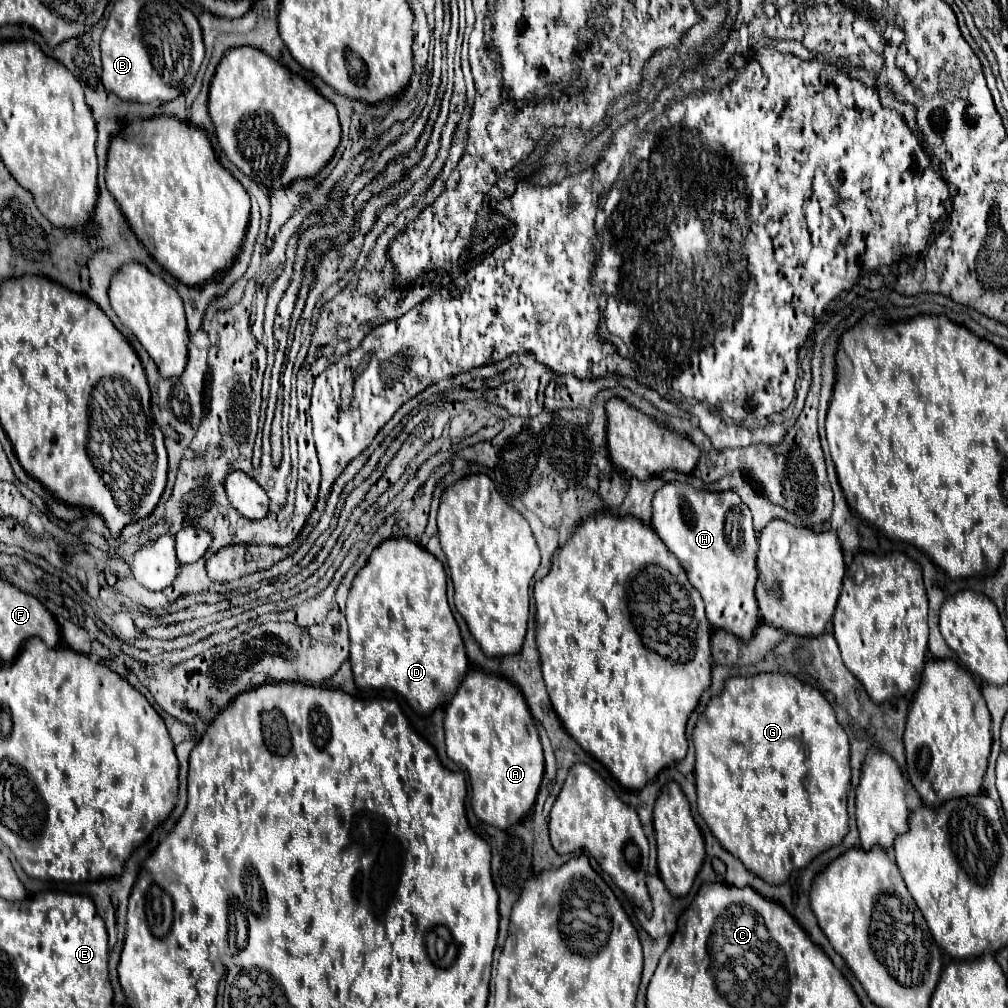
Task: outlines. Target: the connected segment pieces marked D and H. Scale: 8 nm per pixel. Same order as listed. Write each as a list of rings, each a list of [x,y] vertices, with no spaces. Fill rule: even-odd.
[[[386,539],[372,551],[350,587],[346,621],[350,627],[350,665],[356,685],[362,689],[392,689],[420,715],[448,703],[470,669],[460,629],[448,605],[446,571],[430,551],[412,539]]]
[[[664,483],[664,487],[656,491],[652,501],[652,527],[666,543],[666,547],[678,557],[692,587],[702,595],[710,625],[748,641],[756,625],[760,623],[758,605],[754,597],[754,585],[758,579],[758,571],[756,571],[758,539],[752,527],[752,515],[748,507],[742,503],[742,499],[734,491],[720,491],[720,493],[698,491],[692,485]]]

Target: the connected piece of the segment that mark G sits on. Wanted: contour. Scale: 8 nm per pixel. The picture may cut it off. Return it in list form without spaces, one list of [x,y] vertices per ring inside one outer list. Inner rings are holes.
[[[756,673],[752,677],[730,677],[724,683],[722,693],[708,701],[704,713],[694,725],[692,741],[696,747],[694,779],[696,779],[696,791],[698,791],[698,813],[704,817],[712,835],[724,845],[724,849],[736,855],[748,871],[752,871],[766,883],[772,883],[772,885],[784,883],[794,869],[806,867],[818,853],[822,853],[824,849],[832,845],[838,845],[848,833],[848,813],[846,813],[846,797],[848,797],[848,787],[850,787],[848,737],[844,729],[840,727],[840,723],[836,721],[834,709],[830,707],[830,703],[822,697],[818,689],[802,683],[790,673]]]

